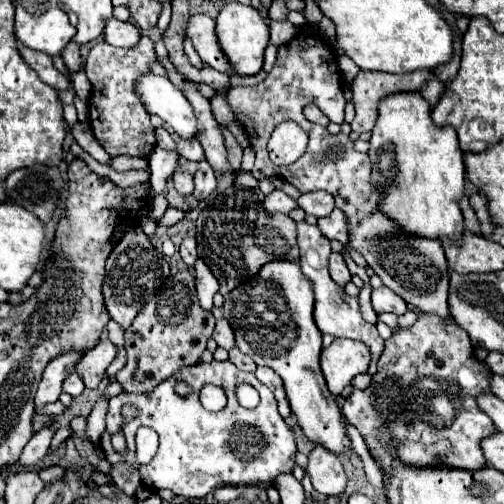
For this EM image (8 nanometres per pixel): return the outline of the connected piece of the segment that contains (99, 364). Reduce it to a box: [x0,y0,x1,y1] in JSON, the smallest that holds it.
[76,338,116,388]

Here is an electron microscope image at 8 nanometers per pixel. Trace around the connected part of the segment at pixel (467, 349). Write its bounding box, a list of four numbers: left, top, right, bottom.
[342,314,496,470]

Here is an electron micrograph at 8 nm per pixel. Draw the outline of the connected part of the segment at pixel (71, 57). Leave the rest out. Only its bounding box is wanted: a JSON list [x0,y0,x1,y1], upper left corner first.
[60,42,80,72]

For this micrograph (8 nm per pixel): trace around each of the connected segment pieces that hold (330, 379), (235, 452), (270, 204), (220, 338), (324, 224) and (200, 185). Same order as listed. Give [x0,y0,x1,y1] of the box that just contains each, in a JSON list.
[[320,338,370,396],[100,360,296,498],[264,190,298,214],[212,318,234,350],[318,210,348,246],[192,160,216,200]]

